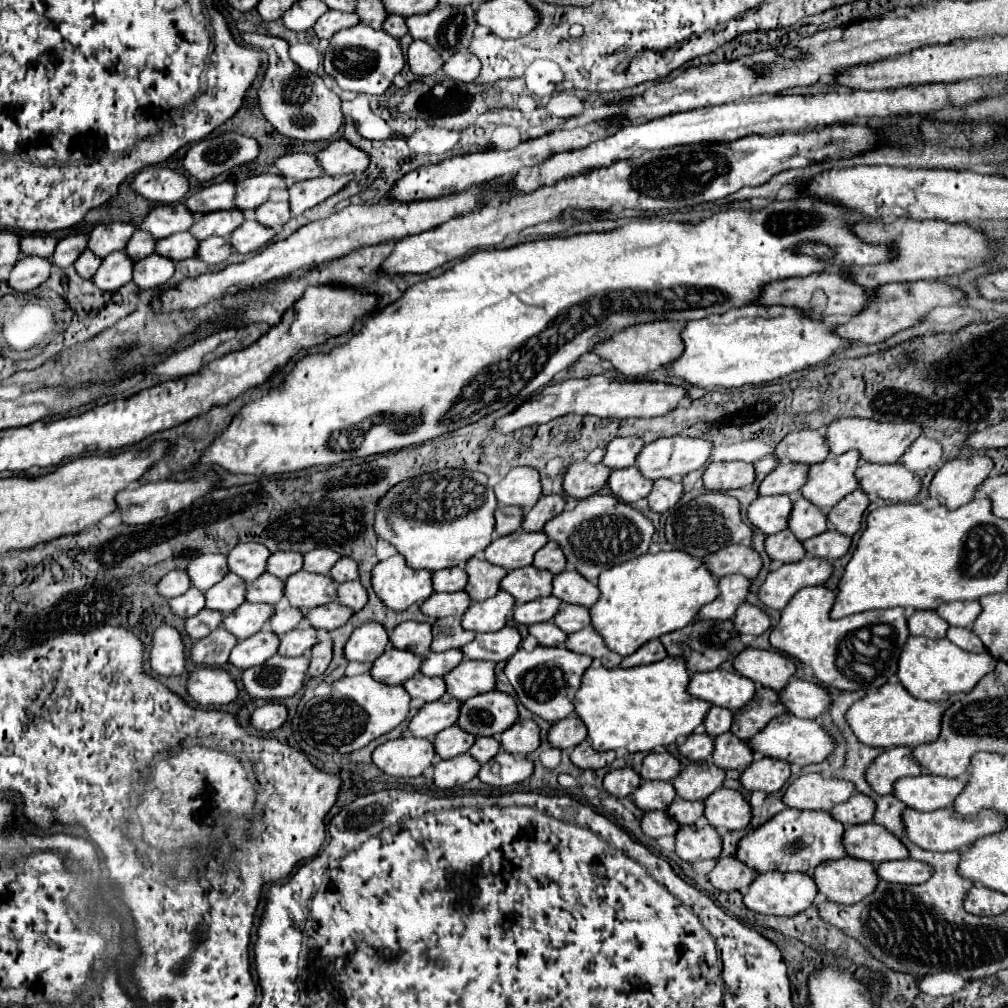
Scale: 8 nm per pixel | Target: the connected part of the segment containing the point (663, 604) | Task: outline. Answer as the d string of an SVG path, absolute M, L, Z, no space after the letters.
M686 552L642 554L600 574L598 588L602 594L590 608L592 626L604 636L610 650L630 656L644 642L690 624L700 606L712 602L720 594L716 584L718 578L708 572L704 560L696 560Z

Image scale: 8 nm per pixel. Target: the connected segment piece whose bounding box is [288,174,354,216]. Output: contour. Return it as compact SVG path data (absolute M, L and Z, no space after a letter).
M346 174L346 176L318 176L312 180L304 180L304 182L296 182L288 188L290 192L290 210L292 216L298 216L310 208L314 208L316 204L324 202L326 198L334 196L336 192L340 192L350 180L354 180L354 174Z

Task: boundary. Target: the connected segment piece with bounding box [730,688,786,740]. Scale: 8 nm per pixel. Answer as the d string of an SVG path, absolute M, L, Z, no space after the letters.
M758 688L754 700L734 714L732 732L742 740L750 740L760 732L772 718L784 714L786 708L780 704L780 694L772 688Z

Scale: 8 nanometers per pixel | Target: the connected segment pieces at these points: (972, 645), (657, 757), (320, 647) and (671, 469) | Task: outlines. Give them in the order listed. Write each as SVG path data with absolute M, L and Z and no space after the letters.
M952 626L952 628L948 628L948 638L950 638L956 646L964 648L966 652L984 652L984 650L986 650L984 644L978 640L978 636L976 636L970 628Z
M650 752L644 758L644 766L640 770L642 780L674 780L680 774L680 760L670 752Z
M326 638L322 642L318 642L312 648L312 660L310 660L310 668L308 668L308 678L312 676L322 676L326 672L326 668L332 662L332 640Z
M670 436L644 446L636 458L642 476L650 480L686 476L708 464L714 444L700 438Z

